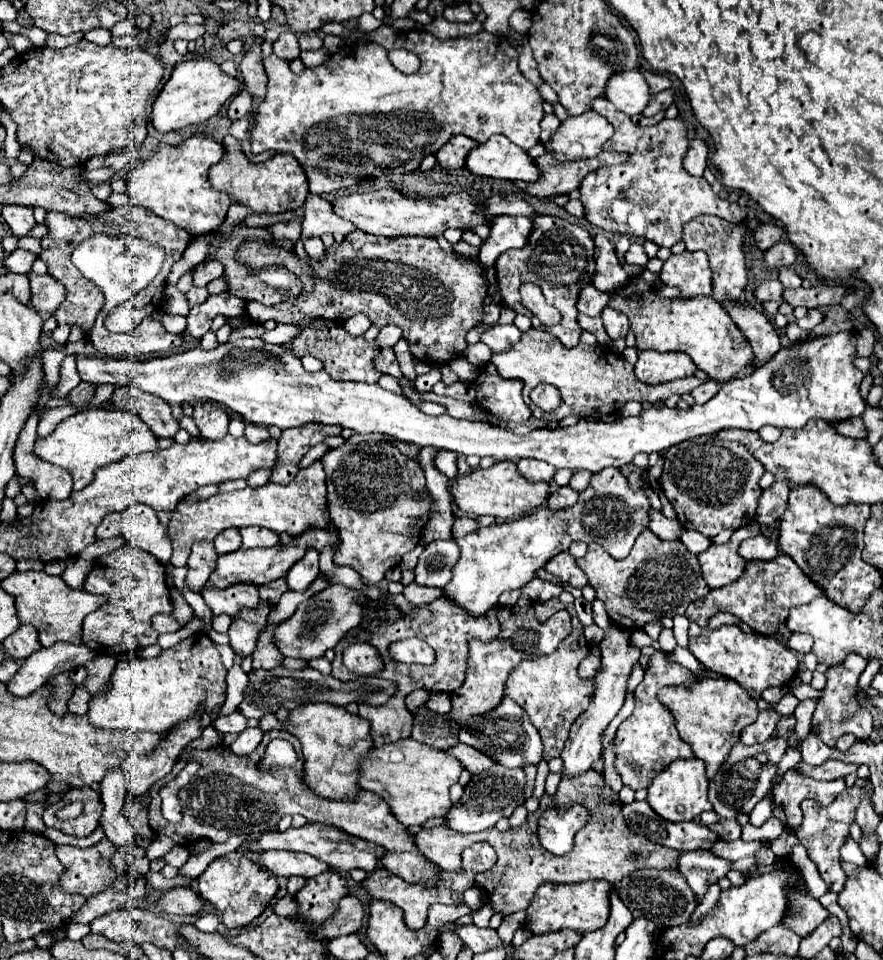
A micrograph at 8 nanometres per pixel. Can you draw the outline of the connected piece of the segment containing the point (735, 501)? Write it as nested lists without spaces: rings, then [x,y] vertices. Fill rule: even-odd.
[[[700,436],[666,450],[662,490],[674,506],[680,524],[712,540],[722,530],[738,530],[756,518],[758,498],[762,494],[758,482],[764,472],[764,466],[750,456],[744,444]]]

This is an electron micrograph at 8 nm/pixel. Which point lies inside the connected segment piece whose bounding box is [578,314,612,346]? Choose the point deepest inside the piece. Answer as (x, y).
(594, 325)

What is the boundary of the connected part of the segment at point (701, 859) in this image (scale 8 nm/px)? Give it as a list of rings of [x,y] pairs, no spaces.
[[[694,850],[680,856],[678,870],[686,876],[688,886],[696,894],[696,902],[702,902],[708,888],[726,876],[730,862],[714,856],[710,850]]]

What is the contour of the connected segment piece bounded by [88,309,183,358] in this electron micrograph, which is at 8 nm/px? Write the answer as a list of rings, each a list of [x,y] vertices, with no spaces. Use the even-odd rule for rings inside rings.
[[[99,312],[96,324],[88,340],[98,348],[98,354],[110,358],[131,356],[164,356],[172,354],[182,342],[180,334],[171,334],[164,330],[158,320],[144,318],[134,330],[127,333],[112,333],[104,328],[104,316],[108,312]]]

